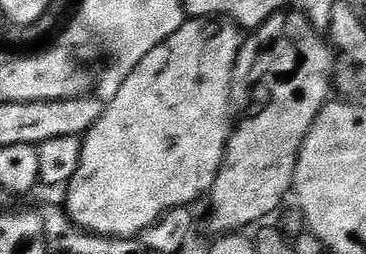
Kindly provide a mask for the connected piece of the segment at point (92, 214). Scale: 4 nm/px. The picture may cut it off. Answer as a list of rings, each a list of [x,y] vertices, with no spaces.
[[[200,16],[197,18],[187,19],[185,24],[180,26],[178,30],[170,38],[168,38],[164,42],[160,42],[158,46],[151,53],[148,53],[143,61],[140,62],[138,66],[132,71],[132,74],[129,74],[127,81],[124,82],[124,86],[121,87],[119,92],[117,93],[117,97],[112,100],[110,104],[105,105],[102,110],[102,114],[100,116],[100,122],[96,122],[96,126],[92,126],[86,132],[85,136],[81,137],[82,141],[82,149],[80,150],[80,166],[76,170],[76,174],[72,174],[72,178],[70,179],[70,183],[65,185],[64,193],[66,192],[66,201],[64,201],[64,207],[66,209],[66,213],[72,218],[72,222],[77,228],[82,229],[83,232],[95,232],[96,234],[100,234],[101,236],[124,236],[127,238],[138,238],[141,237],[142,233],[146,231],[146,229],[150,228],[160,217],[164,214],[168,214],[174,208],[184,208],[190,205],[193,205],[193,200],[198,200],[207,195],[210,189],[213,188],[214,183],[216,182],[216,178],[220,174],[220,166],[224,162],[224,158],[226,157],[226,144],[230,140],[230,133],[232,131],[232,104],[230,108],[230,87],[233,84],[236,84],[236,76],[234,80],[234,63],[238,60],[238,51],[242,48],[242,36],[243,33],[240,31],[237,24],[234,23],[233,20],[229,18],[215,18],[212,16]]]

